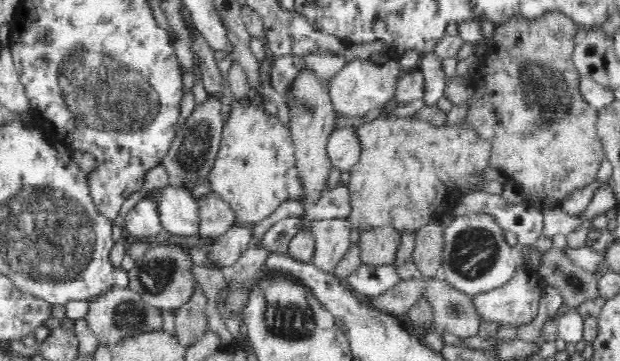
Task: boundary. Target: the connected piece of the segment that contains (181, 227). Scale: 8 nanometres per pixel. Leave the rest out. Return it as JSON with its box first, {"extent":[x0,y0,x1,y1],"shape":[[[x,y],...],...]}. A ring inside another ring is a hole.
{"extent":[154,185,199,237],"shape":[[[168,185],[165,190],[154,193],[154,201],[158,203],[164,229],[171,234],[190,237],[199,233],[199,200],[190,191]]]}

